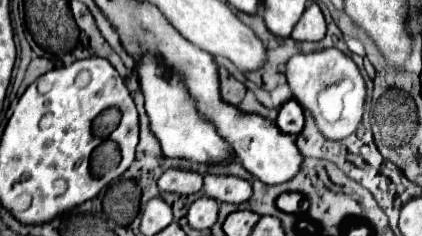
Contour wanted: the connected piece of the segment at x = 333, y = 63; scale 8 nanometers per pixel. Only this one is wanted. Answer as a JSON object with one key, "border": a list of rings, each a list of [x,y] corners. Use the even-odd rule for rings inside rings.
{"border":[[[336,47],[318,53],[294,55],[286,65],[286,77],[294,99],[312,113],[318,131],[326,139],[344,139],[358,129],[362,121],[366,85],[356,63],[348,55]]]}

